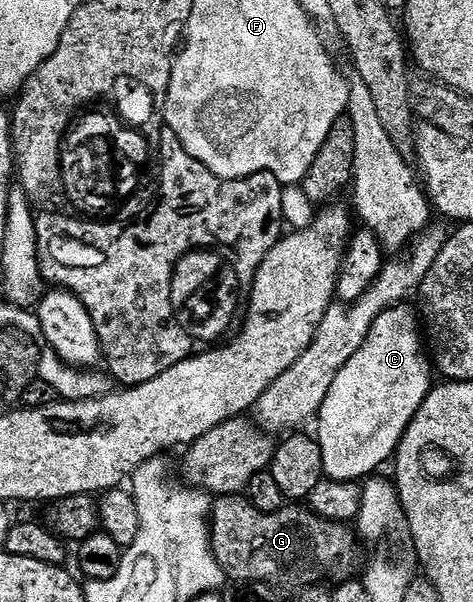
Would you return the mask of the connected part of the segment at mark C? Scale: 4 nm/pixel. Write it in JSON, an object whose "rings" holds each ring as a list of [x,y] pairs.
{"rings":[[[397,305],[392,308],[388,308],[379,315],[378,318],[371,325],[371,331],[367,335],[367,341],[364,343],[362,349],[358,351],[346,363],[346,365],[339,371],[338,377],[334,379],[334,383],[330,387],[330,393],[326,397],[326,401],[323,403],[323,409],[320,414],[318,424],[320,427],[319,432],[316,433],[316,438],[320,442],[320,448],[323,450],[323,467],[325,476],[331,481],[360,481],[362,477],[375,474],[374,472],[380,465],[388,462],[395,456],[397,448],[400,446],[401,437],[412,423],[413,418],[417,415],[417,411],[420,409],[422,403],[425,401],[425,397],[428,396],[431,391],[434,380],[434,365],[426,346],[426,341],[422,332],[422,323],[419,314],[414,310],[408,308],[408,305]]]}

